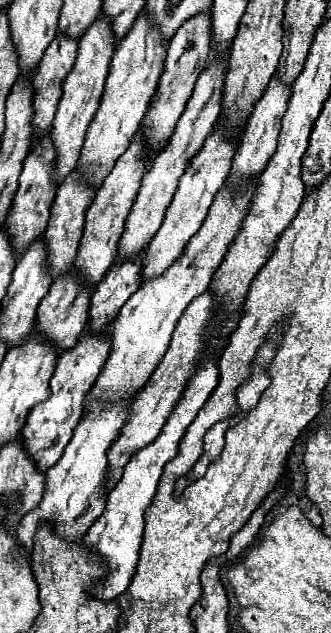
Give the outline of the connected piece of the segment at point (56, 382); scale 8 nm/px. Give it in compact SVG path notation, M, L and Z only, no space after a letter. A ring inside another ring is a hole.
M87 332L81 334L75 348L63 352L57 360L53 378L49 382L51 396L45 402L39 402L33 406L33 410L27 414L27 422L21 430L25 452L29 458L33 458L37 470L47 472L63 454L69 438L73 436L73 430L77 422L83 416L83 400L93 388L93 382L97 380L97 374L101 372L101 366L105 364L105 358L109 356L109 340L107 334L91 336Z

